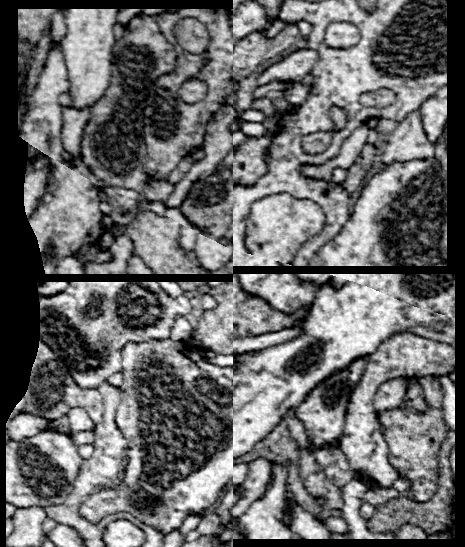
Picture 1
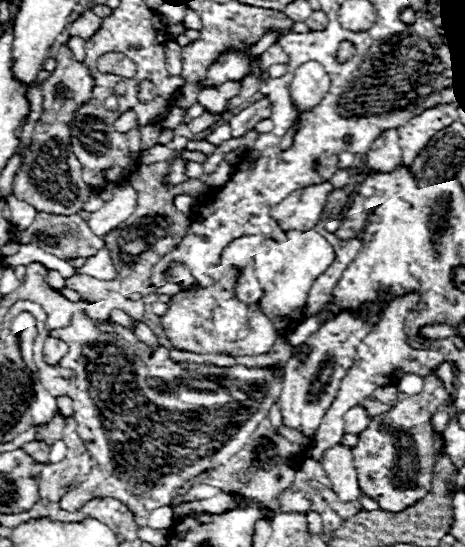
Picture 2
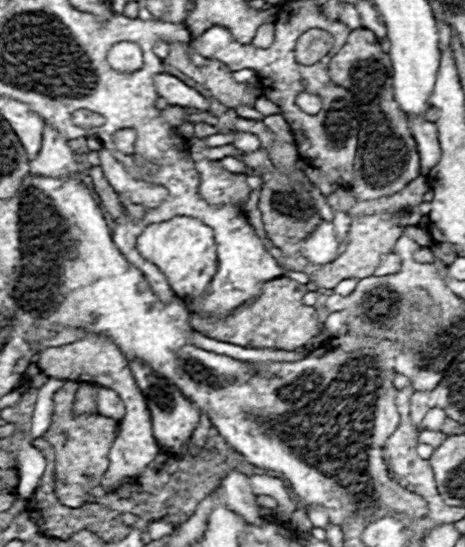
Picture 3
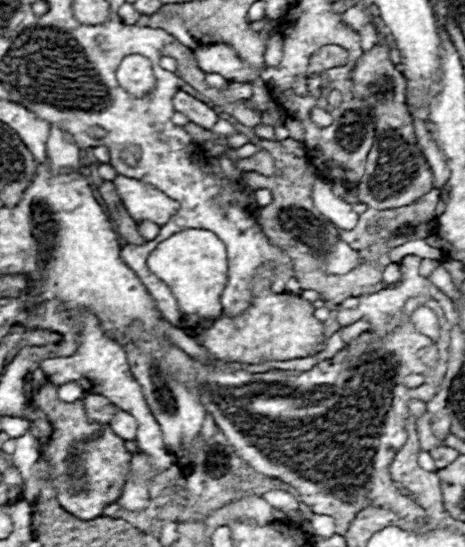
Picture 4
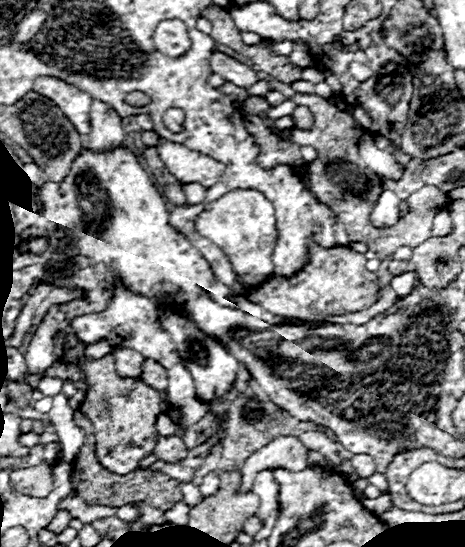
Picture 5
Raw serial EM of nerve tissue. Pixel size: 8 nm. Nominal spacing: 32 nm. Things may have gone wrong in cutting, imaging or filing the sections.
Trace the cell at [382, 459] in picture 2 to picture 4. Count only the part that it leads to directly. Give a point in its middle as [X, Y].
[89, 460]

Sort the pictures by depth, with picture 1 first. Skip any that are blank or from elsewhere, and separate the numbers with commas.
1, 3, 5, 4, 2

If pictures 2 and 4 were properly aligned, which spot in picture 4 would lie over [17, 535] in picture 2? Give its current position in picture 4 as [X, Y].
[464, 542]

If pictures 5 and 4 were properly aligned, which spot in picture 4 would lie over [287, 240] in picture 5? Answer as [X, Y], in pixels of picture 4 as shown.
[236, 283]

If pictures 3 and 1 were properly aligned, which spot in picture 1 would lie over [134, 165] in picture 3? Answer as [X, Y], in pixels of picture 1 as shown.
[330, 143]

